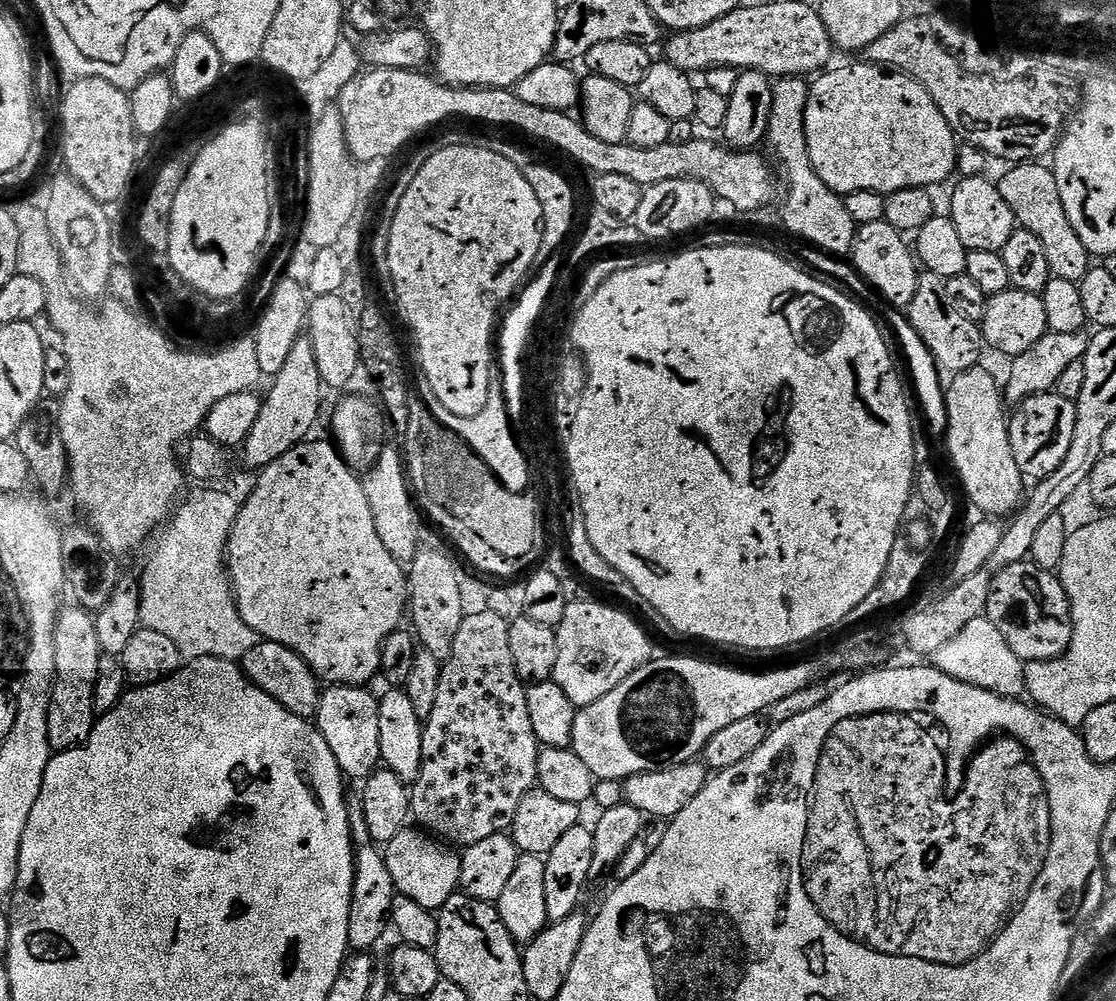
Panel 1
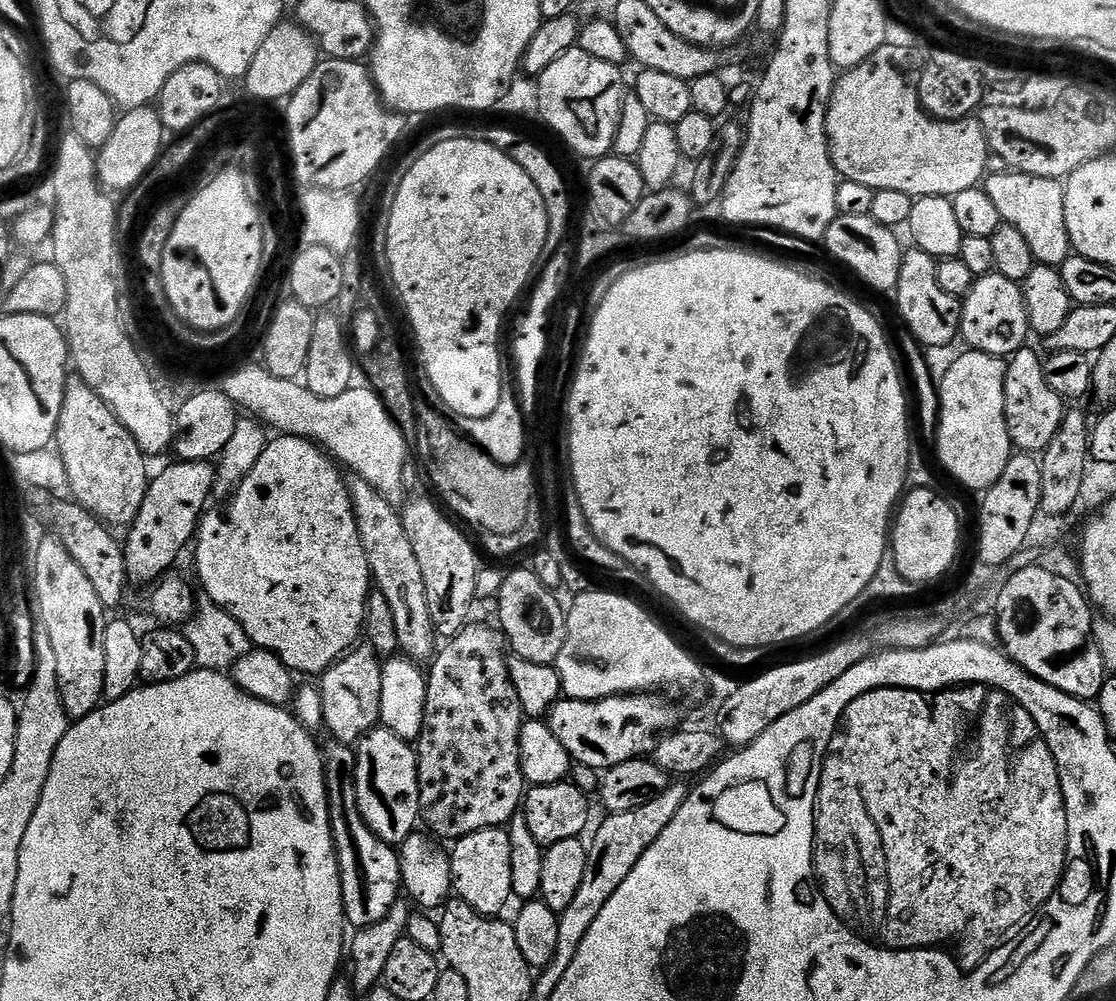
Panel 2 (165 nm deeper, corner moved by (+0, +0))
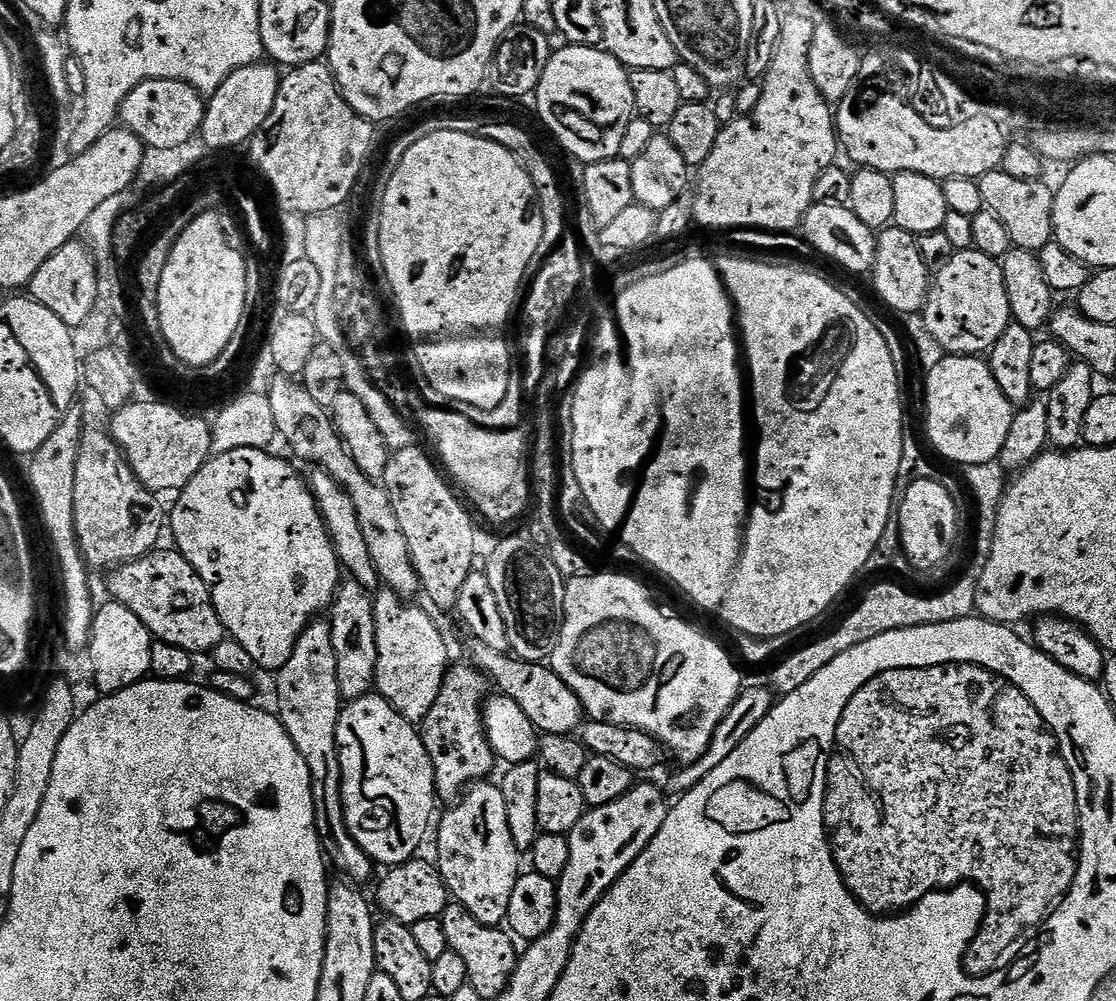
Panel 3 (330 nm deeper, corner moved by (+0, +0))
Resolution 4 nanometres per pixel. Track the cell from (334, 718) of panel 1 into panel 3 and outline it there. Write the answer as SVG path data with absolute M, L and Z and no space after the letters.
M348 578L341 583L336 599L330 609L331 637L334 643L335 660L338 662L338 686L343 701L357 700L369 695L375 687L377 664L377 640L374 630L374 598L357 580Z

